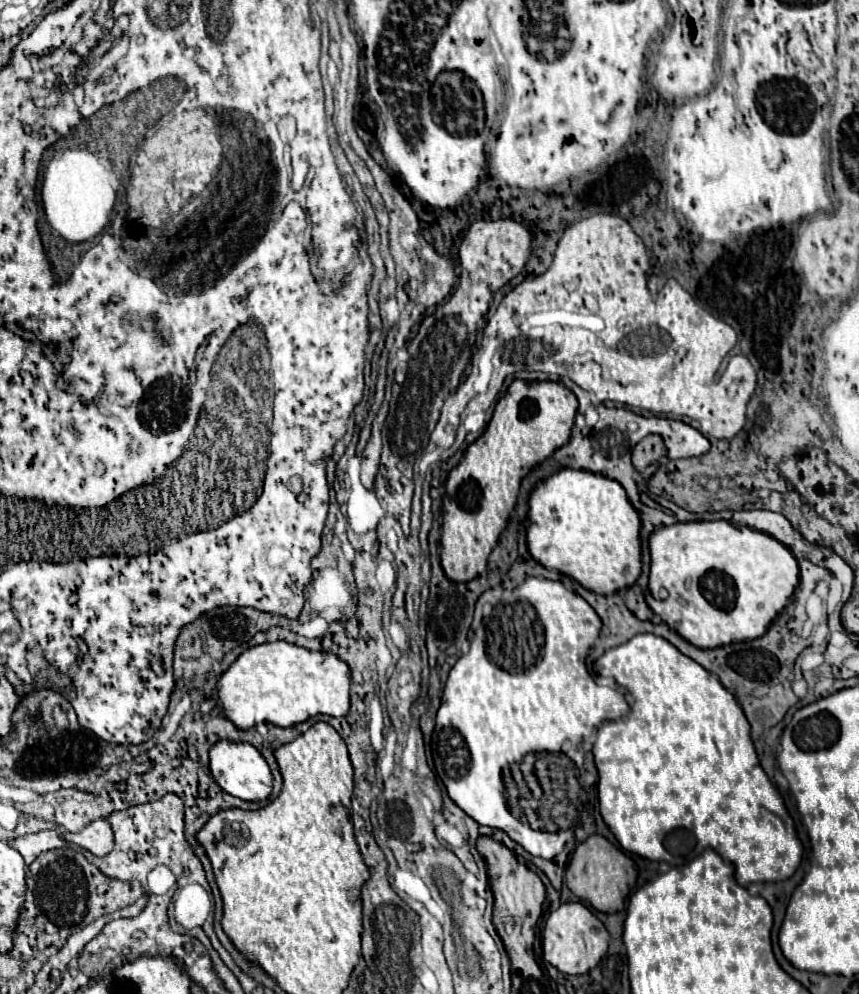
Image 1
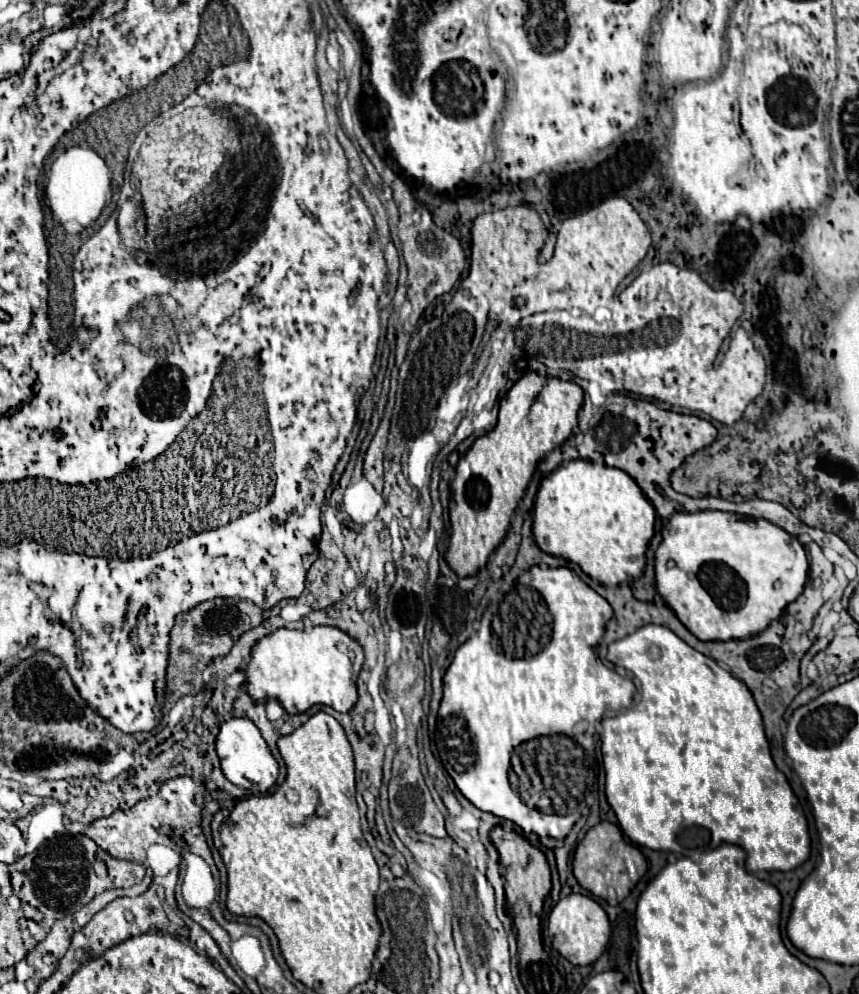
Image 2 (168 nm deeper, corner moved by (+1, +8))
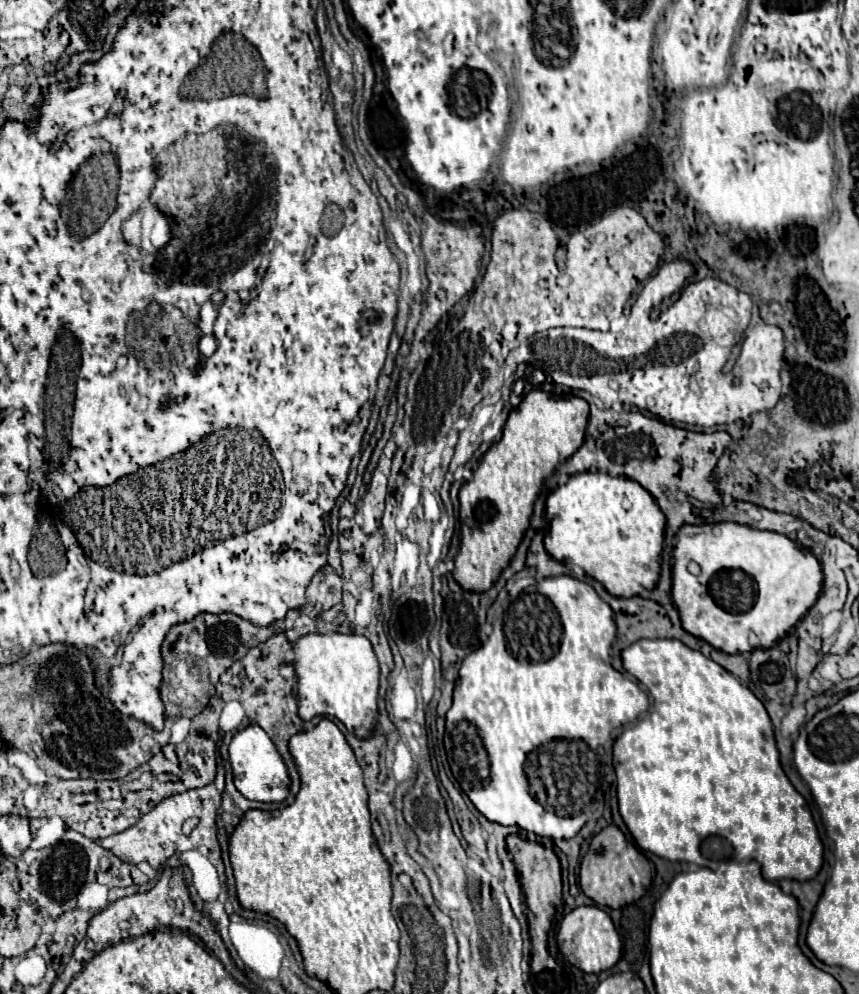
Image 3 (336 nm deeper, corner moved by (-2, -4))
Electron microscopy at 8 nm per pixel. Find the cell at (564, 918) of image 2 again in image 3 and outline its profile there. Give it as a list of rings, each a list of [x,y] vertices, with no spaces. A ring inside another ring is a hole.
[[[580,906],[574,908],[560,924],[560,932],[558,932],[558,946],[562,956],[578,966],[584,972],[590,974],[598,974],[602,970],[612,968],[618,960],[620,960],[620,952],[622,952],[622,942],[620,936],[612,924],[612,918],[596,908],[596,906]]]

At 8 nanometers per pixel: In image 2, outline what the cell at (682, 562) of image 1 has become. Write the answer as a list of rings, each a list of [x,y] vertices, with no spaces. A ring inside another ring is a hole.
[[[705,510],[705,512],[677,512],[665,526],[663,526],[663,540],[655,552],[655,588],[657,594],[667,602],[667,606],[677,614],[677,618],[681,620],[681,624],[695,634],[699,640],[739,640],[739,638],[747,638],[753,634],[763,632],[775,618],[779,618],[779,614],[783,612],[783,608],[793,602],[801,590],[803,584],[807,582],[807,572],[809,572],[809,560],[805,554],[803,544],[787,534],[783,528],[767,522],[767,520],[755,520],[755,518],[745,518],[733,512],[713,512],[713,510]]]

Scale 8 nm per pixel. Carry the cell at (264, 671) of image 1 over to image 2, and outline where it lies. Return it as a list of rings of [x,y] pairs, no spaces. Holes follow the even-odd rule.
[[[313,626],[307,630],[287,630],[279,628],[273,634],[265,636],[259,640],[245,666],[245,688],[253,704],[261,704],[267,700],[279,700],[281,706],[285,708],[287,714],[303,714],[309,710],[313,704],[325,704],[331,706],[337,712],[349,712],[353,704],[357,702],[357,692],[355,692],[355,670],[359,676],[359,670],[363,666],[363,650],[361,646],[349,638],[345,632],[339,628],[331,626]]]

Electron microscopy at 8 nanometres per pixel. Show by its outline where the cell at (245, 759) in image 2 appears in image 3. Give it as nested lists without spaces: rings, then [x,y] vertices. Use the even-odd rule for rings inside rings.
[[[250,724],[248,728],[234,734],[230,742],[230,764],[234,770],[234,786],[246,796],[248,800],[256,802],[282,802],[290,792],[290,774],[280,756],[276,744],[270,736],[258,726]]]

